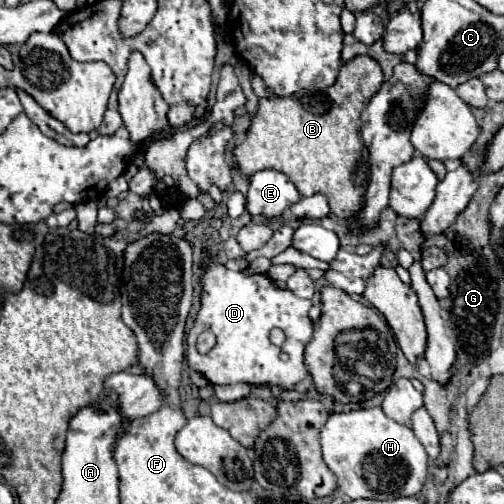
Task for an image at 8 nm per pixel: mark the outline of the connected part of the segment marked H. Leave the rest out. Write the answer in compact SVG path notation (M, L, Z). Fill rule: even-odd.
M382 408L330 414L322 428L322 456L336 474L338 488L352 500L392 500L416 496L428 474L428 454L410 426L390 420Z

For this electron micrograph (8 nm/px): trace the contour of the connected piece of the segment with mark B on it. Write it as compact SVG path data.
M356 56L352 62L342 64L334 86L322 92L298 92L290 98L260 98L260 110L252 118L246 140L234 148L238 168L242 174L252 176L260 170L278 170L286 174L302 196L324 194L330 204L330 212L338 218L352 218L364 208L364 194L370 182L368 150L360 138L360 114L370 98L380 90L384 82L382 68L370 56Z

